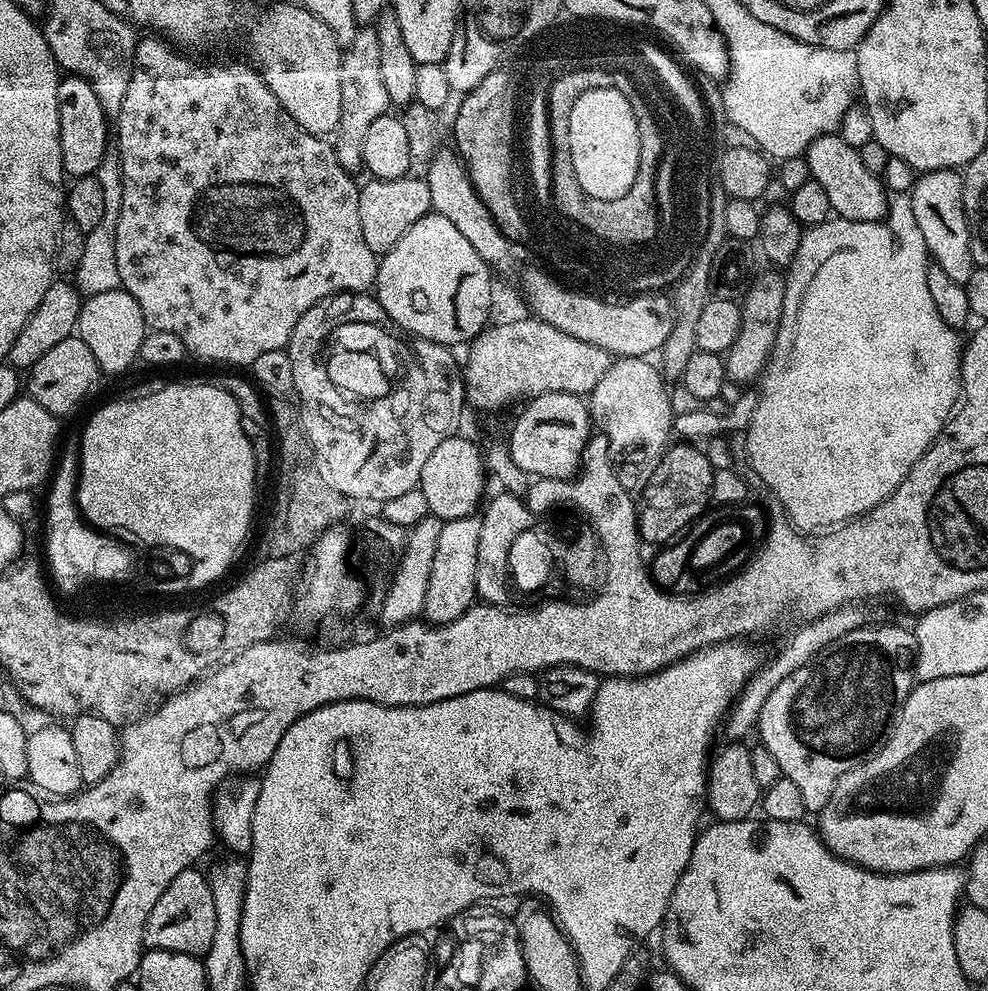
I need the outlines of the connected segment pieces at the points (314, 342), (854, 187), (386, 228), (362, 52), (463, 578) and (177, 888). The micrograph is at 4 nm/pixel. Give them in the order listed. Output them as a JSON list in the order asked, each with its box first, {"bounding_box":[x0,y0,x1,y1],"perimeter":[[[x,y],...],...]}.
[{"bounding_box":[286,292,386,408],"perimeter":[[[339,292],[336,296],[328,296],[310,310],[306,310],[306,314],[302,314],[302,318],[294,326],[294,334],[286,349],[290,363],[294,365],[294,396],[298,401],[298,408],[326,408],[326,404],[318,404],[318,402],[326,402],[326,394],[328,398],[334,398],[334,388],[332,384],[326,384],[324,372],[320,370],[320,364],[318,364],[318,346],[324,334],[330,328],[352,318],[378,320],[376,314],[386,314],[386,310],[382,310],[375,295],[364,292]]]},{"bounding_box":[806,134,889,222],"perimeter":[[[839,134],[823,136],[808,147],[806,159],[812,179],[826,190],[833,213],[841,220],[854,222],[874,222],[882,220],[888,213],[889,193],[879,175],[866,170],[860,157],[860,149],[847,145]]]},{"bounding_box":[358,174,432,254],"perimeter":[[[409,174],[402,178],[393,180],[377,180],[368,178],[359,185],[360,197],[358,198],[358,222],[362,222],[362,238],[366,238],[366,246],[377,254],[389,252],[418,222],[418,218],[429,215],[432,212],[430,202],[430,186],[427,179],[416,177],[416,174]]]},{"bounding_box":[334,26,389,174],"perimeter":[[[364,26],[356,37],[343,49],[340,57],[340,77],[342,78],[342,118],[334,133],[334,147],[338,162],[353,174],[361,171],[364,163],[362,146],[366,134],[377,118],[382,118],[389,111],[386,86],[382,82],[382,50],[378,50],[378,34],[375,27]]]},{"bounding_box":[423,515,481,625],"perimeter":[[[479,515],[444,521],[442,535],[438,537],[438,547],[434,553],[434,566],[430,570],[430,583],[426,586],[423,619],[429,625],[454,622],[477,603],[474,574],[478,571],[478,542],[481,534]]]},{"bounding_box":[145,866,214,957],"perimeter":[[[196,866],[182,870],[182,874],[166,886],[162,898],[154,902],[150,918],[146,918],[145,949],[157,948],[199,957],[208,953],[210,942],[214,942],[214,897],[210,895],[207,875],[200,870]]]}]

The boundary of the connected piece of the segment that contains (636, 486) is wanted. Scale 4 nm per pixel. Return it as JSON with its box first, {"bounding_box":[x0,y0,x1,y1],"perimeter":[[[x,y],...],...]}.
{"bounding_box":[590,356,674,494],"perimeter":[[[621,356],[613,359],[610,370],[602,374],[602,382],[590,394],[591,423],[595,427],[597,424],[608,440],[608,453],[618,482],[633,494],[643,492],[673,439],[674,415],[669,391],[665,377],[651,359]]]}

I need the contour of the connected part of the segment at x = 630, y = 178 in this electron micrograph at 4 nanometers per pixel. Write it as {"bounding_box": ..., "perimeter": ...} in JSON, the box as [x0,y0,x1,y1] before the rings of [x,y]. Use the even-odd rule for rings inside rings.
{"bounding_box":[568,90,639,200],"perimeter":[[[586,90],[574,102],[568,123],[568,145],[578,186],[590,198],[617,200],[634,186],[639,166],[638,122],[625,95],[618,90]]]}

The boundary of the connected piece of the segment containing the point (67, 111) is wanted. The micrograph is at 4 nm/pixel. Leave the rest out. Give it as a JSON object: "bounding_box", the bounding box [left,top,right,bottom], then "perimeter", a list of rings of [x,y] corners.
{"bounding_box":[56,75,110,177],"perimeter":[[[65,75],[56,95],[60,115],[60,145],[62,166],[69,177],[95,176],[102,158],[110,151],[110,117],[104,112],[94,86],[80,76]]]}

